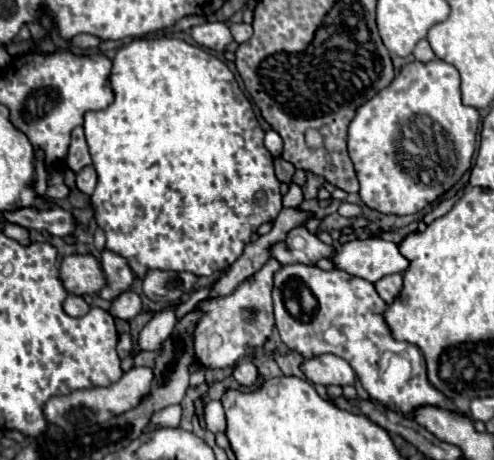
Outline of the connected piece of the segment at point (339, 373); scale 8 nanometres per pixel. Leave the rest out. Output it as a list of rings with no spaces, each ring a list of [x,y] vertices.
[[[322,354],[312,360],[304,360],[302,370],[312,384],[322,384],[322,386],[338,384],[344,388],[344,386],[354,386],[356,382],[352,366],[346,360],[332,354]]]

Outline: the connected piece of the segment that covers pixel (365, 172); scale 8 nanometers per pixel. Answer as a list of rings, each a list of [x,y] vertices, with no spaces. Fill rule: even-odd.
[[[442,60],[406,64],[390,86],[358,108],[356,118],[348,128],[348,152],[362,186],[362,202],[380,214],[408,216],[424,210],[458,184],[470,168],[472,154],[476,150],[478,122],[478,110],[464,106],[460,100],[460,74],[452,64]]]

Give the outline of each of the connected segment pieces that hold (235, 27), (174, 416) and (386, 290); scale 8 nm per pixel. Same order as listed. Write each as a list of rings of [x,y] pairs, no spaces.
[[[226,22],[228,24],[228,28],[230,28],[230,32],[232,32],[232,38],[240,44],[240,42],[246,42],[250,36],[252,36],[252,26],[250,24],[244,24],[244,22],[240,22],[240,24],[234,24],[234,22]]]
[[[166,406],[164,410],[158,410],[156,414],[152,414],[152,424],[162,426],[162,428],[172,428],[180,424],[180,416],[182,416],[182,408],[176,406]]]
[[[402,274],[386,276],[386,278],[378,280],[374,286],[376,286],[378,294],[386,300],[386,304],[392,304],[396,300],[396,296],[400,294],[400,290],[402,290]]]

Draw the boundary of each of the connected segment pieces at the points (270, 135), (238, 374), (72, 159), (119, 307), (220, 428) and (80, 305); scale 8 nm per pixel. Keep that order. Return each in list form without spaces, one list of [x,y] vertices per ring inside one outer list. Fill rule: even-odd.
[[[270,129],[265,132],[264,146],[268,148],[268,152],[270,152],[274,158],[280,156],[280,152],[282,152],[282,138],[276,134],[276,130]]]
[[[246,356],[232,372],[232,378],[242,386],[242,388],[250,388],[256,380],[258,380],[258,368],[254,366],[254,362]]]
[[[82,126],[74,128],[72,130],[72,142],[70,142],[70,148],[68,148],[68,156],[66,156],[66,162],[68,166],[78,172],[82,170],[84,166],[92,164],[92,158],[88,154],[88,146],[86,146],[86,140],[84,140],[84,130]]]
[[[126,290],[124,294],[120,294],[114,302],[112,302],[112,308],[110,308],[110,314],[114,318],[122,318],[122,320],[132,320],[140,314],[142,310],[142,302],[140,302],[140,296],[134,292],[134,290]]]
[[[220,402],[206,404],[206,428],[210,432],[226,432],[226,418]]]
[[[68,296],[64,300],[64,312],[68,316],[84,316],[88,310],[90,310],[90,306],[80,296]]]

